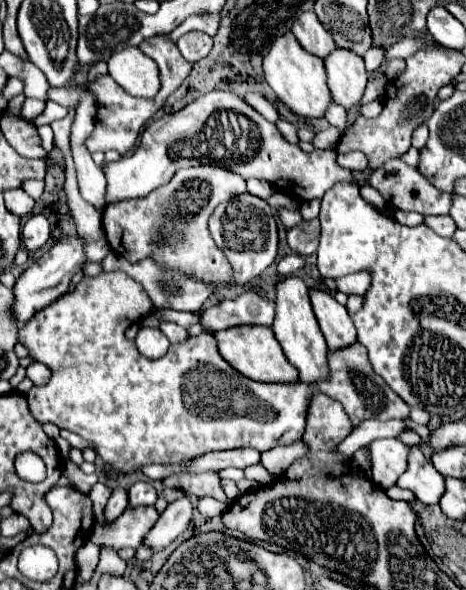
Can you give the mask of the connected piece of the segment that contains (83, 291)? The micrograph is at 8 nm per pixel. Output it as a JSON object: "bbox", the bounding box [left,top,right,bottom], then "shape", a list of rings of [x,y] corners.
{"bbox":[20,271,314,471],"shape":[[[110,271],[80,281],[74,291],[64,293],[46,309],[34,313],[20,329],[20,343],[30,349],[36,361],[52,369],[48,383],[32,387],[26,395],[34,419],[54,423],[60,429],[92,441],[96,453],[120,471],[136,471],[152,463],[180,463],[200,457],[202,453],[238,447],[268,451],[296,441],[296,429],[306,427],[306,401],[310,401],[314,387],[302,381],[294,385],[266,385],[242,377],[218,355],[218,343],[208,333],[170,345],[166,355],[156,361],[146,359],[138,353],[136,343],[126,339],[124,331],[153,307],[138,281],[124,271]]]}

